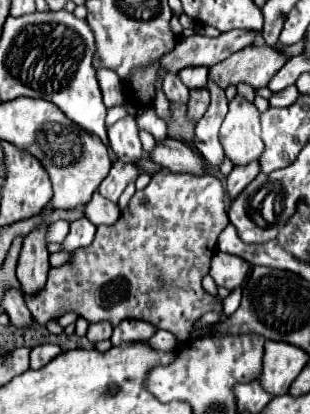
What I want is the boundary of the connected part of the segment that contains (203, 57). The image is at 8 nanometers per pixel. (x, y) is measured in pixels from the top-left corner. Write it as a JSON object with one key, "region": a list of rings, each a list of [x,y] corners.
{"region":[[[229,30],[229,32],[223,32],[223,34],[217,36],[217,38],[207,38],[207,36],[203,36],[203,34],[193,34],[193,36],[189,36],[189,38],[181,38],[181,40],[177,42],[175,50],[169,52],[169,54],[165,54],[165,56],[161,58],[161,66],[165,66],[167,72],[179,72],[179,70],[183,70],[183,68],[187,68],[187,66],[209,66],[209,68],[211,68],[211,66],[215,66],[217,62],[229,58],[233,52],[237,52],[237,50],[241,50],[241,48],[253,44],[259,34],[261,34],[261,32],[249,32],[249,30]]]}

